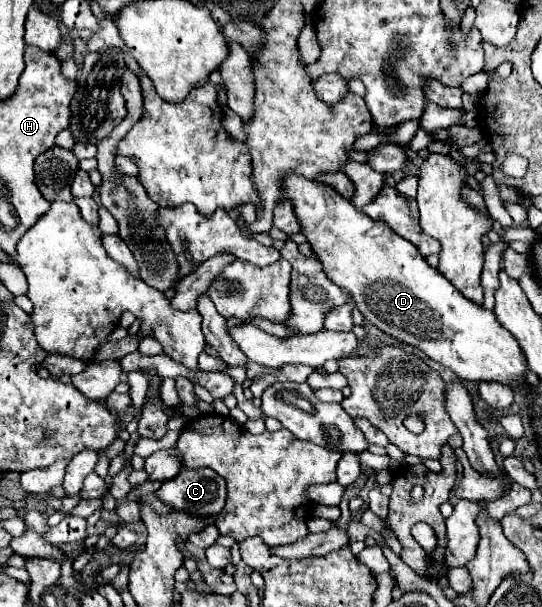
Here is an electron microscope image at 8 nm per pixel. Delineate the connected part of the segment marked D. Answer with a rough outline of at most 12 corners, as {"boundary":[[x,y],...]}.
{"boundary":[[288,175],[324,273],[366,321],[468,381],[518,343],[418,249]]}

